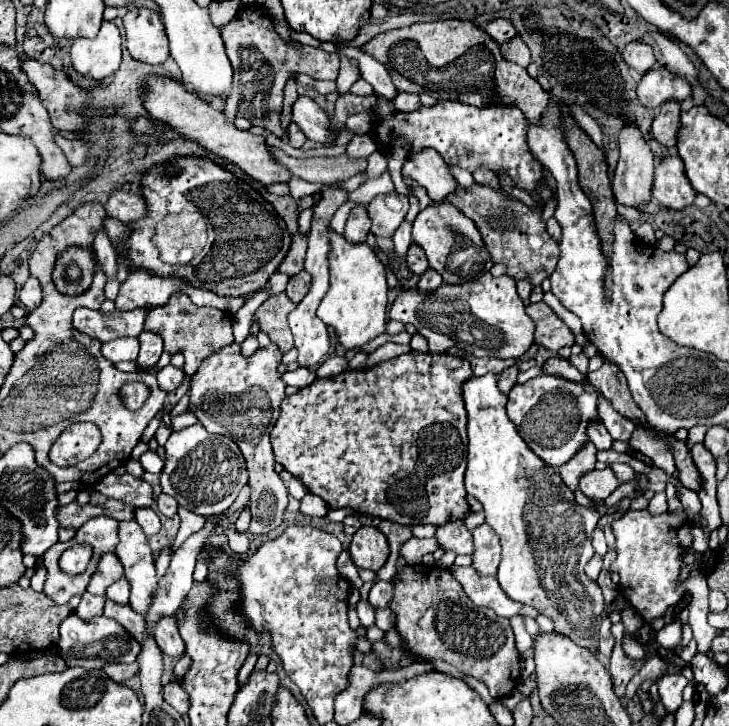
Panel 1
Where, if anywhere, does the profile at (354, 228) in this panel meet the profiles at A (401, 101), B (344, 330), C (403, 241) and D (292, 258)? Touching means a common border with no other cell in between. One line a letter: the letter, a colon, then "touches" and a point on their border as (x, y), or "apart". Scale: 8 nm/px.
A: apart
B: touches (353, 243)
C: apart
D: apart

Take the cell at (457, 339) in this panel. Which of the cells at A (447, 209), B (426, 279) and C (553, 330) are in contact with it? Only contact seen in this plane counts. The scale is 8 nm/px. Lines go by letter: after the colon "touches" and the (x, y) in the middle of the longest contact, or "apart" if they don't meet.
A: touches (465, 281)
B: touches (429, 290)
C: touches (533, 321)

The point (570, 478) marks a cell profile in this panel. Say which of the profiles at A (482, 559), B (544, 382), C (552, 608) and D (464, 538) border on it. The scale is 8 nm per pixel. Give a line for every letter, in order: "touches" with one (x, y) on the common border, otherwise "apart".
A: apart
B: touches (574, 454)
C: touches (563, 481)
D: apart

